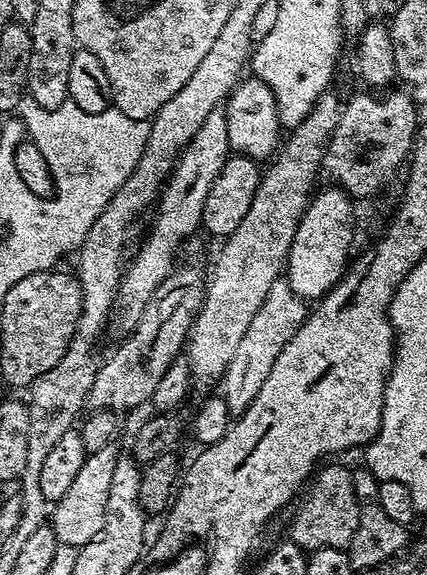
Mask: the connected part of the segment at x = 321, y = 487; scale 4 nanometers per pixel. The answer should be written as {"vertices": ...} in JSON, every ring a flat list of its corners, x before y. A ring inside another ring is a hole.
{"vertices":[[327,465,311,478,303,494,304,502,292,517,290,540,305,551,326,547,347,550,358,531,361,503,354,491,353,470,344,465]]}

